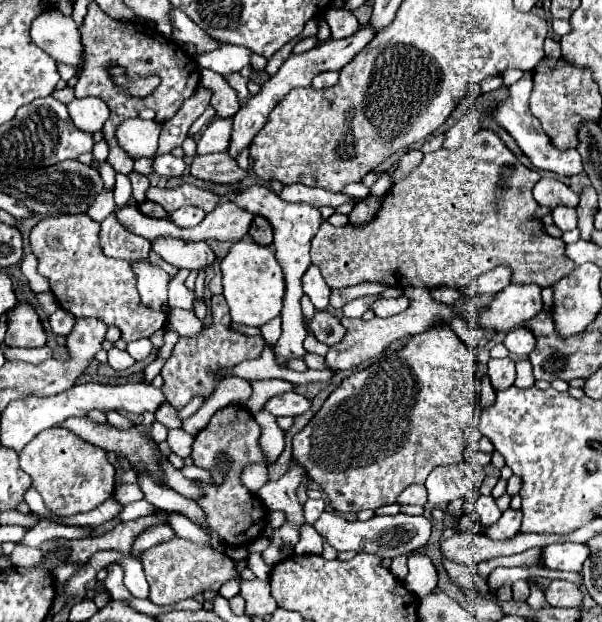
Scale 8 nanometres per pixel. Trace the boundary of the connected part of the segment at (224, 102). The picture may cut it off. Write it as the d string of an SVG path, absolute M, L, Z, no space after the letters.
M201 70L201 84L213 90L213 100L211 106L215 108L215 114L221 118L231 118L235 112L241 108L235 90L223 80L223 76L211 72L211 70Z

